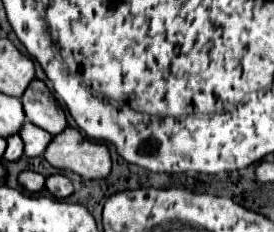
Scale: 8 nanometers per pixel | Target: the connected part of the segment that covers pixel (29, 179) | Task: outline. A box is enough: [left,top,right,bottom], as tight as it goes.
[19,170,45,192]

